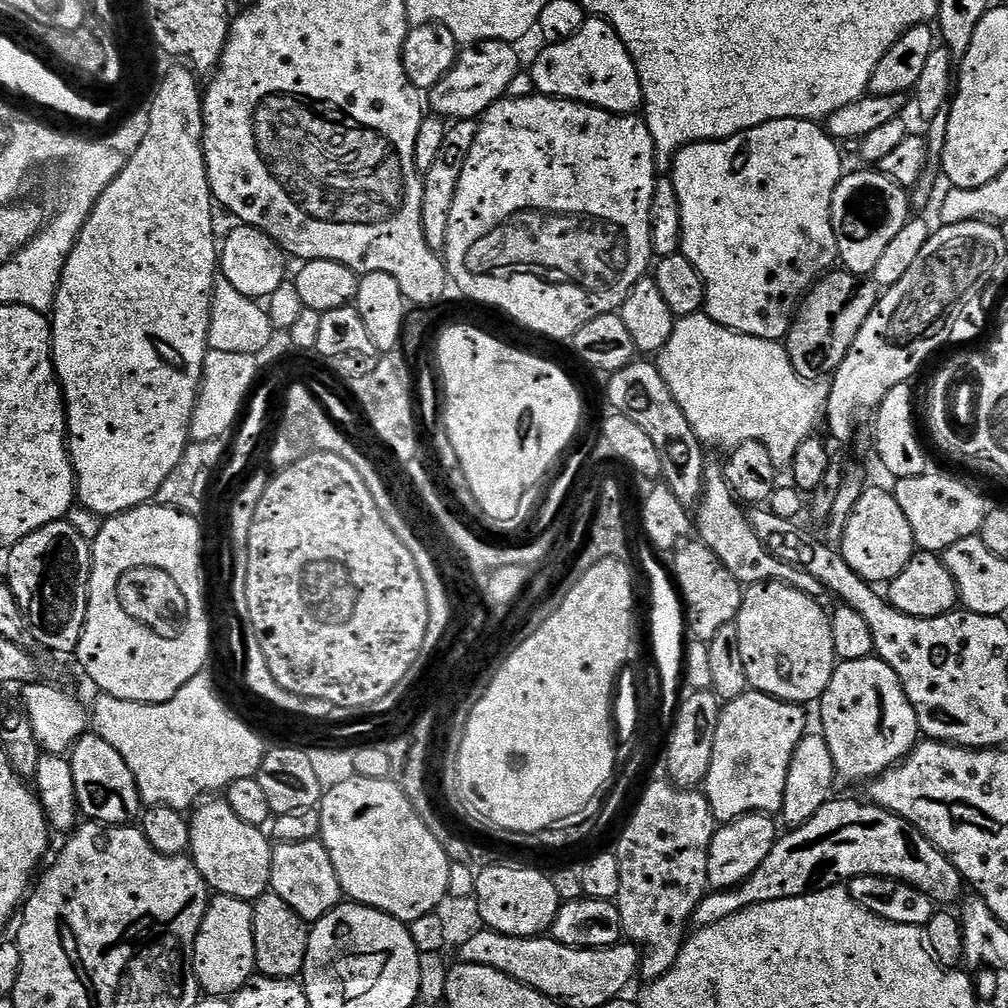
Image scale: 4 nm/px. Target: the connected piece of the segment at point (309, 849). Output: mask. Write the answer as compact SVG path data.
M319 838L310 842L286 842L273 847L270 888L271 891L278 894L278 898L282 898L282 902L286 902L286 906L290 906L290 910L297 912L305 922L315 922L322 919L325 914L342 903L338 874L334 874L334 862L330 862L330 854Z

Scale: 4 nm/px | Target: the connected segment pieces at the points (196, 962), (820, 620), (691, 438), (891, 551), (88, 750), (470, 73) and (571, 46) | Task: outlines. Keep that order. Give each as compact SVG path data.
M213 895L192 947L192 969L201 989L212 998L231 998L256 972L252 904L233 896Z
M776 580L744 588L744 601L734 623L749 689L801 706L819 701L824 695L838 661L832 621L820 603Z
M633 362L622 370L611 373L608 380L608 400L612 403L613 413L630 418L654 442L660 455L662 480L681 503L692 506L697 503L704 482L705 445L694 434L690 422L686 422L686 414L682 414L682 406L670 394L670 386L662 378L659 367L655 363L640 364Z
M865 487L862 498L858 498L858 506L850 514L846 522L846 530L838 545L844 560L850 566L850 570L857 572L863 580L873 586L887 585L911 562L917 551L916 539L910 530L910 522L906 522L906 514L902 514L902 506L898 506L895 495L884 488Z
M85 734L72 745L70 763L76 802L81 813L84 812L89 821L98 824L135 825L142 816L140 791L134 782L134 774L130 774L130 766L122 762L122 754L110 746L101 736Z
M483 40L480 44L465 47L456 57L456 64L433 88L427 89L426 104L435 115L449 121L476 120L484 115L491 104L508 95L514 74L522 71L520 56L507 40Z
M599 18L585 19L582 30L574 34L574 38L566 38L566 42L557 44L544 44L541 52L537 54L536 61L530 65L530 71L534 78L536 92L542 96L554 96L557 100L577 100L580 104L593 104L595 108L601 108L607 112L632 114L644 103L642 86L638 78L638 70L614 26L610 22Z

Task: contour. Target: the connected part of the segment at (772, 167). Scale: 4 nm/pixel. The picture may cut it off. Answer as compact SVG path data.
M786 118L766 122L762 126L754 126L725 140L707 140L691 144L676 153L670 164L670 169L672 168L670 179L678 194L678 206L682 210L682 238L680 239L682 254L696 267L698 274L704 280L703 311L711 320L754 338L780 342L787 337L792 329L792 321L798 311L798 305L816 281L821 279L838 260L836 235L832 229L832 199L842 175L840 148L841 145L833 140L817 121Z

